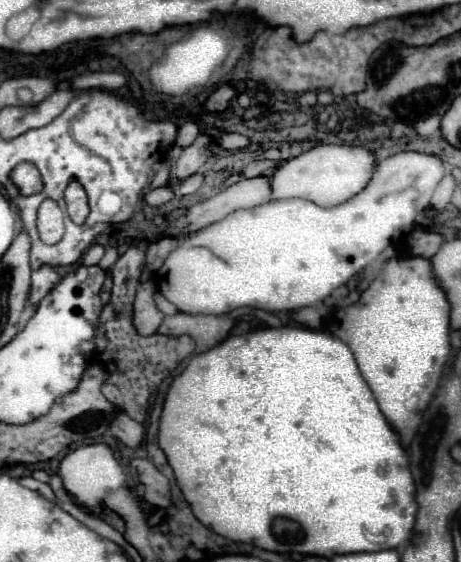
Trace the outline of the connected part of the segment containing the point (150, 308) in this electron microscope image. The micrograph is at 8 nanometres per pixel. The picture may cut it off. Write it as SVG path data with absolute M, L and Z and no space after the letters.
M152 281L142 283L136 293L134 323L136 323L136 329L140 331L140 335L156 333L162 319L164 319L164 313L154 303L154 293L156 293L156 287Z

